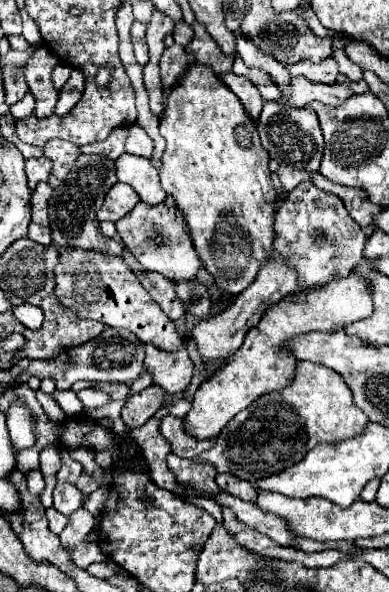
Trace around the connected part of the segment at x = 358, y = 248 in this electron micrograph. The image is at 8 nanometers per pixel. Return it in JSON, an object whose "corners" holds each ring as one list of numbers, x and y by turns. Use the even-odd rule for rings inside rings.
{"corners":[[310,181,300,183,298,187,294,187,288,193,286,201,282,203,282,207,276,213,276,233,278,233,278,237,274,241,274,249,284,257,286,265,298,273,296,293,304,293,308,289,322,287,332,279,348,277,354,271,354,267,364,263,362,249,364,249,364,243,366,243,366,235,364,235,362,227,348,215,344,203,336,195,324,193,322,189,318,189]]}

